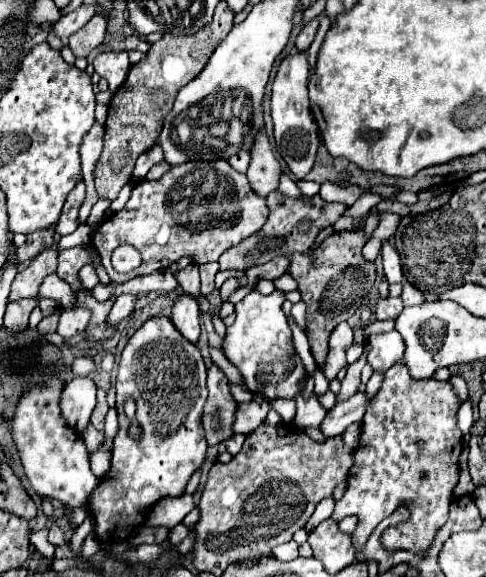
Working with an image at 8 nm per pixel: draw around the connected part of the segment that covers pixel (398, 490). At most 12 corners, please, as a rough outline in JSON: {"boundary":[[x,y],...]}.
{"boundary":[[397,363],[364,416],[352,544],[404,502],[442,516],[458,484],[460,400]]}

